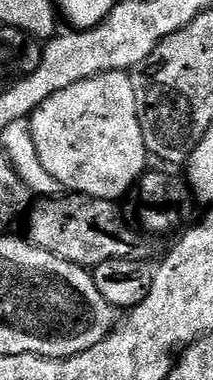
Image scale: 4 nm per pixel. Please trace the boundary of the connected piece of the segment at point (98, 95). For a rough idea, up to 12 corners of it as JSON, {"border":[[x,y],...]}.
{"border":[[126,72],[57,90],[29,119],[68,193],[119,202],[148,167]]}

